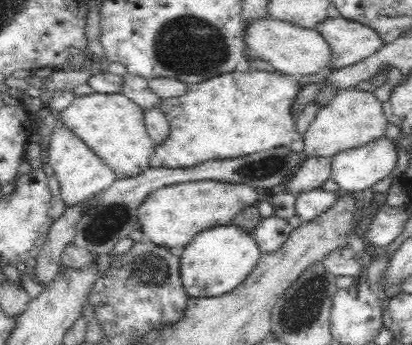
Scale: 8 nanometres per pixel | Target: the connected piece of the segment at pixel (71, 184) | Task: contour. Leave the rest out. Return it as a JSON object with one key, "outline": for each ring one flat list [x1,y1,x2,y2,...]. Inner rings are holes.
{"outline":[[63,123,51,131,49,142,49,164,59,181,59,192,66,206,94,197,99,191,110,187,117,175,74,132]]}

